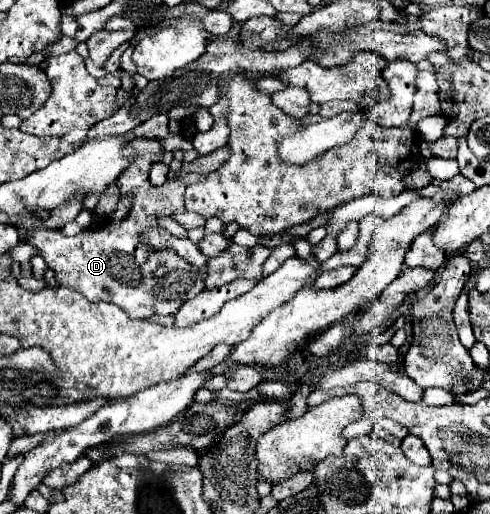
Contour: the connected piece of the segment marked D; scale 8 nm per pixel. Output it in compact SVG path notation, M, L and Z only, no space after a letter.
M134 139L136 159L118 177L120 193L132 193L130 215L122 223L102 223L88 227L74 237L66 237L60 229L44 227L42 219L22 217L16 225L20 241L38 249L46 259L48 269L54 271L58 285L70 287L84 293L90 301L106 301L118 305L130 317L148 319L152 315L174 315L188 299L204 291L202 273L168 249L152 249L140 241L140 231L144 227L157 225L160 216L171 217L172 211L184 209L184 189L180 179L166 181L154 187L148 181L148 173L154 161L160 159L160 141L156 139Z

